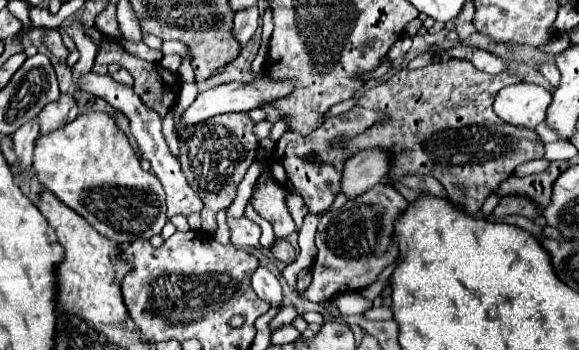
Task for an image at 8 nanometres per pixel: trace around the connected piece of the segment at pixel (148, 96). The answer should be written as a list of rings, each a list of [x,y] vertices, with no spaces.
[[[103,36],[103,48],[97,54],[97,64],[121,64],[135,78],[135,92],[145,106],[157,110],[161,117],[177,100],[180,79],[177,72],[163,68],[159,62],[147,62],[123,52],[115,42],[107,42]]]

